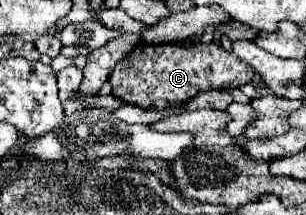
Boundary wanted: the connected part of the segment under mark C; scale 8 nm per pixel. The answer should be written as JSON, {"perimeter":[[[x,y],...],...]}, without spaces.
{"perimeter":[[[216,42],[182,46],[182,44],[138,44],[134,52],[124,56],[110,74],[112,94],[124,102],[140,108],[152,108],[156,100],[168,100],[170,104],[182,104],[204,90],[232,90],[254,76],[254,68],[242,62],[236,54],[224,50]]]}

